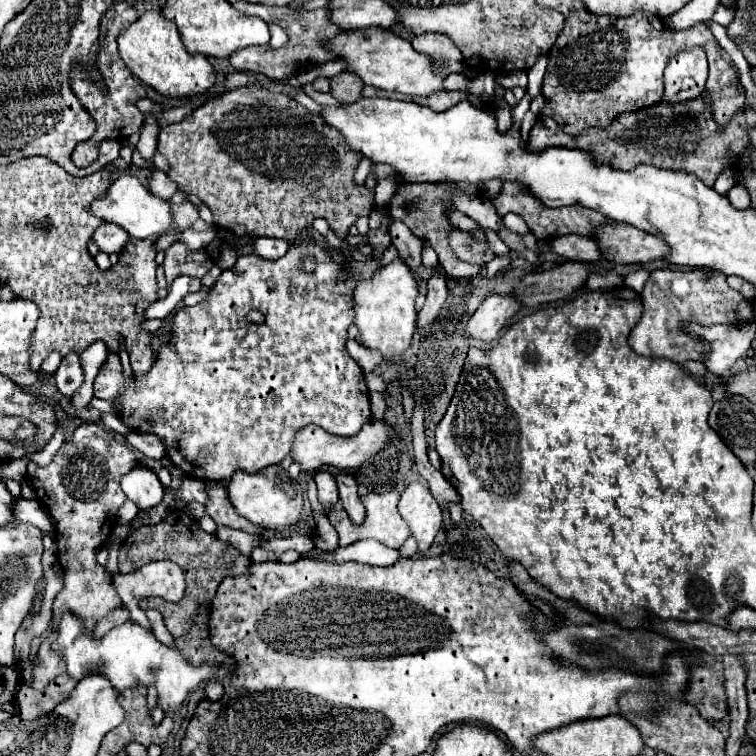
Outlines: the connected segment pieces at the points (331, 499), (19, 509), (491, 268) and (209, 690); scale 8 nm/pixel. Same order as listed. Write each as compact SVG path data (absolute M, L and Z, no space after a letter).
M320 469L316 473L316 485L318 485L318 499L322 503L322 507L328 511L332 507L336 507L338 503L338 487L336 487L336 479L326 471L326 469Z
M22 497L14 499L12 501L12 513L18 521L32 523L40 531L52 531L54 529L48 511L44 511L44 507L36 499L22 499Z
M510 253L508 256L496 257L492 263L486 263L486 269L490 275L494 275L498 269L504 269L510 265L511 259L513 258L513 253Z
M218 679L208 681L206 687L204 687L204 691L206 691L206 697L212 699L212 701L218 701L224 695L224 687L222 687L222 683Z

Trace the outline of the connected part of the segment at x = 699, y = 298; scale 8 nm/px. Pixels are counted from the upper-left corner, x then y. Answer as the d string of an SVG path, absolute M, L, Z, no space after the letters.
M656 269L650 273L650 279L642 291L644 315L640 323L630 333L630 347L644 357L662 357L672 359L674 363L684 363L688 359L704 361L706 347L682 331L682 321L694 321L700 325L718 325L718 323L744 323L754 319L754 303L744 299L738 291L730 289L726 277L714 271L714 277L706 281L708 271L668 271Z

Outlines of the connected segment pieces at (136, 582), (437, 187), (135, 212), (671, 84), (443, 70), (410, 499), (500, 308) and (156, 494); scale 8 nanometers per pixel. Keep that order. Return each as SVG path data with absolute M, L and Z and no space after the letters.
M154 561L140 567L130 575L114 575L114 587L122 599L122 605L130 611L132 623L152 629L146 613L138 607L140 597L162 597L176 603L184 597L186 581L184 573L172 561Z
M400 183L392 201L390 201L390 217L392 219L400 219L402 223L406 223L410 227L410 231L414 235L418 235L422 241L428 239L428 243L432 243L434 251L438 253L440 265L446 269L446 273L450 277L474 277L480 267L470 265L466 261L460 261L456 255L452 255L452 249L448 247L448 235L450 231L454 231L454 227L448 221L448 213L454 211L452 203L448 203L448 183L432 183L432 185L414 185L414 183Z
M122 175L109 187L102 199L96 199L90 205L90 213L94 217L100 217L104 223L114 223L128 231L130 237L136 239L148 239L152 235L168 235L172 225L170 215L170 203L154 197L134 175Z
M696 47L674 55L664 71L664 103L680 103L696 99L706 85L708 61L704 49Z
M426 33L426 35L418 35L412 39L412 47L422 53L428 55L432 59L432 63L436 65L434 71L436 75L440 75L442 79L446 79L452 73L462 73L464 71L464 59L460 49L452 43L452 39L448 35L442 33Z
M410 483L398 501L398 511L416 537L418 551L424 553L440 531L440 505L436 503L428 487L424 487L422 483Z
M492 295L484 299L466 325L464 331L466 337L474 337L482 341L496 339L500 329L520 307L522 305L510 295Z
M136 465L130 473L126 473L120 481L122 491L126 493L126 497L138 505L140 511L146 511L154 505L158 505L164 497L164 487L160 483L160 479L156 477L156 473L152 473L150 469Z

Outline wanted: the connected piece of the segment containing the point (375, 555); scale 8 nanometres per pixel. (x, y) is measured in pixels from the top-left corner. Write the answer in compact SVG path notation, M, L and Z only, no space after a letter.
M364 539L356 541L354 545L348 547L338 547L334 551L326 551L320 555L312 555L316 561L330 561L330 563L344 563L344 561L358 561L358 563L370 563L370 565L392 565L400 553L396 549L384 547L382 543L374 539Z

